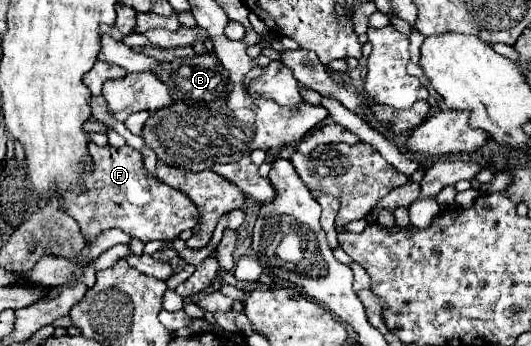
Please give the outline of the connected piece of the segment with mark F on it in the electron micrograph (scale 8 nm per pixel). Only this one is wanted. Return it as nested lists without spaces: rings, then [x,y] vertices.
[[[90,142],[88,154],[94,166],[90,168],[94,188],[86,188],[80,194],[66,192],[62,196],[62,208],[78,222],[80,234],[86,242],[92,242],[96,236],[110,228],[120,228],[144,244],[152,240],[172,240],[198,223],[196,204],[184,192],[174,190],[172,186],[160,182],[156,176],[148,174],[138,150],[130,146],[100,148]]]

